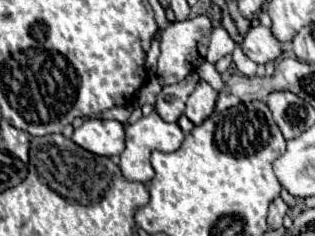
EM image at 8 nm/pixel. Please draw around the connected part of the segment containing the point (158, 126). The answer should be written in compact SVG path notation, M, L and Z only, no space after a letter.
M155 110L149 114L149 116L143 116L139 118L135 124L127 124L125 126L125 136L127 136L127 146L121 154L121 162L119 162L119 168L123 172L123 176L127 180L135 180L135 182L149 182L155 172L153 172L153 166L149 162L149 156L153 150L161 150L161 152L175 152L181 142L183 142L183 132L179 128L177 122L165 122Z

